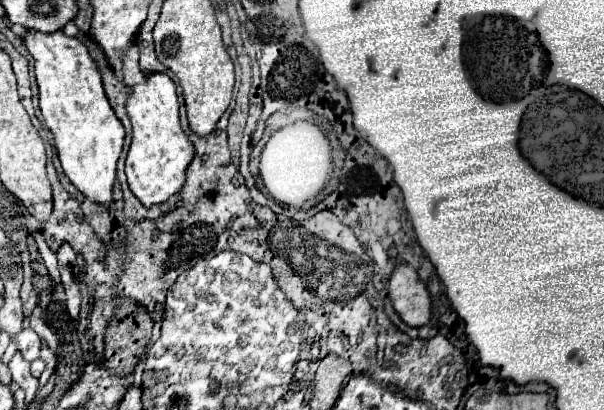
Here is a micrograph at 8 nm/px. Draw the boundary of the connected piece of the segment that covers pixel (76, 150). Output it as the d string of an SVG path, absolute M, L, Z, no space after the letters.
M26 30L24 44L34 58L40 110L54 134L64 174L88 200L108 206L126 132L108 104L96 62L78 38L68 38L62 30L54 34Z

